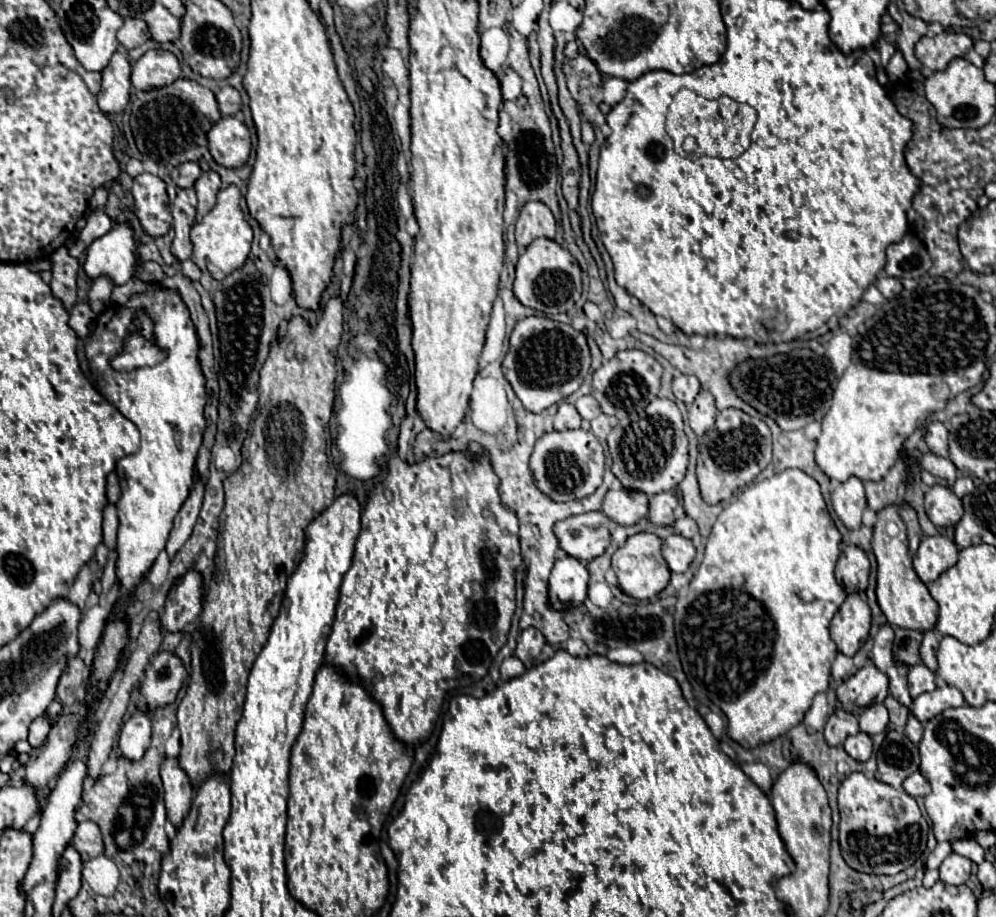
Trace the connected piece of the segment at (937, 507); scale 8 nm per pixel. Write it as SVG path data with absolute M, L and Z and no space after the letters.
M930 486L926 490L924 508L926 508L928 518L930 518L930 508L932 508L932 524L936 528L954 526L964 514L960 498L946 486Z

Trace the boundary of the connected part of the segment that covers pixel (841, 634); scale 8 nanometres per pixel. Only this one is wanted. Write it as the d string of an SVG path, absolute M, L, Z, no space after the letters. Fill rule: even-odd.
M848 594L830 624L830 636L838 650L854 656L868 638L870 608L858 594Z

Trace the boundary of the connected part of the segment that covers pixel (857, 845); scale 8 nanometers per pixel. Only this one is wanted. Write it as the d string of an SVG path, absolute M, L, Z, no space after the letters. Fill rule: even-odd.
M852 772L838 788L838 806L840 806L840 848L846 864L864 874L898 874L912 866L926 848L928 824L912 796L904 790L896 790L880 780L870 780L862 772ZM892 800L900 800L900 808L892 808Z

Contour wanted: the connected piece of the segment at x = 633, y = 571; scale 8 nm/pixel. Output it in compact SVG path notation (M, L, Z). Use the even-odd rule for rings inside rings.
M650 532L634 534L626 540L624 546L620 546L612 556L612 570L618 578L618 586L626 596L632 596L636 600L650 600L658 596L666 584L670 582L670 570L660 554L662 540Z

